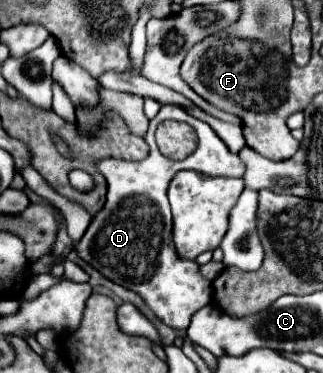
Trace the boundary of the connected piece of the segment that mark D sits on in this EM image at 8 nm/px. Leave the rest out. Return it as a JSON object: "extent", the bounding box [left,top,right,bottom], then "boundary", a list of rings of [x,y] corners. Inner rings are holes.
{"extent":[76,105,244,329],"boundary":[[[162,105],[158,115],[150,121],[146,143],[150,153],[144,161],[122,161],[102,159],[96,167],[108,181],[108,195],[104,207],[94,215],[84,237],[76,245],[78,255],[98,269],[106,279],[138,293],[148,309],[166,325],[174,329],[188,329],[190,319],[196,311],[212,301],[214,289],[200,273],[196,261],[184,261],[176,255],[172,243],[172,215],[166,197],[166,189],[172,177],[180,169],[198,169],[210,177],[242,177],[244,165],[238,155],[230,153],[218,135],[208,129],[206,123],[188,115],[182,107]],[[164,119],[184,121],[194,127],[198,135],[198,147],[192,155],[182,161],[172,161],[160,155],[154,143],[154,131]]]}

